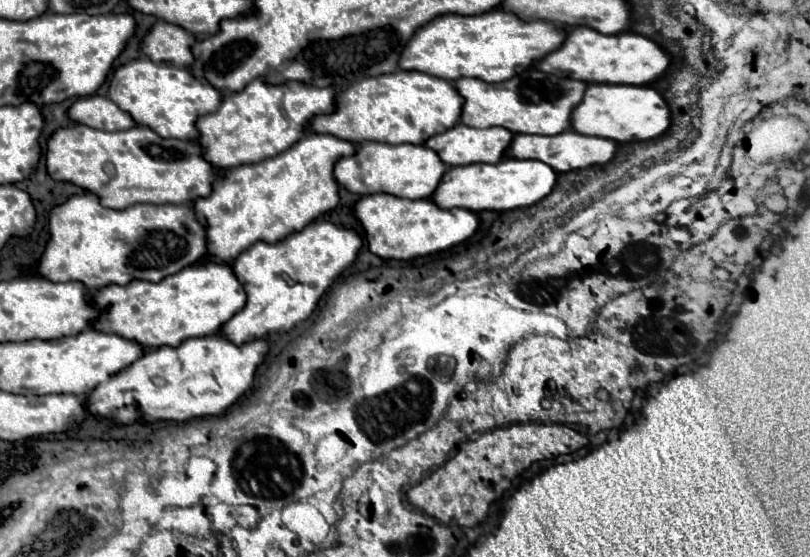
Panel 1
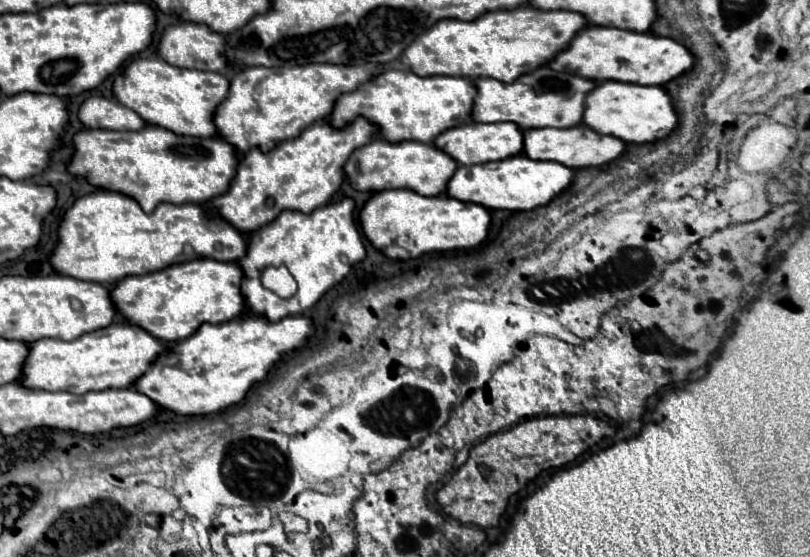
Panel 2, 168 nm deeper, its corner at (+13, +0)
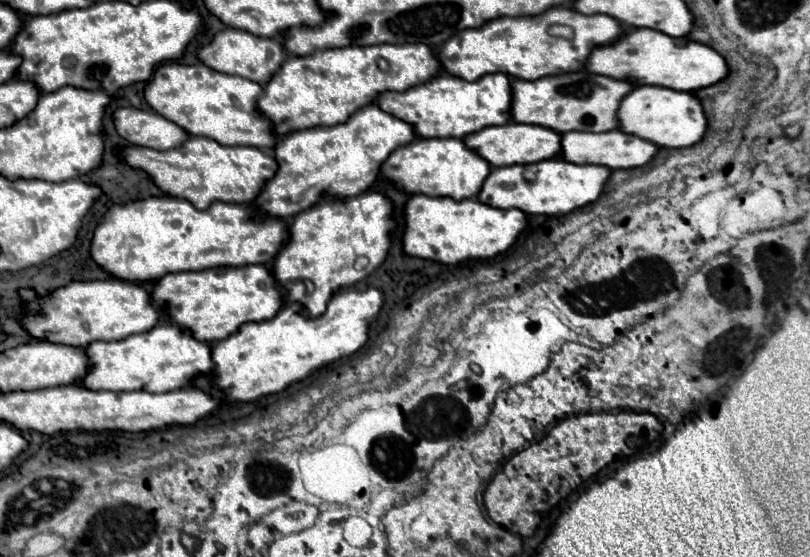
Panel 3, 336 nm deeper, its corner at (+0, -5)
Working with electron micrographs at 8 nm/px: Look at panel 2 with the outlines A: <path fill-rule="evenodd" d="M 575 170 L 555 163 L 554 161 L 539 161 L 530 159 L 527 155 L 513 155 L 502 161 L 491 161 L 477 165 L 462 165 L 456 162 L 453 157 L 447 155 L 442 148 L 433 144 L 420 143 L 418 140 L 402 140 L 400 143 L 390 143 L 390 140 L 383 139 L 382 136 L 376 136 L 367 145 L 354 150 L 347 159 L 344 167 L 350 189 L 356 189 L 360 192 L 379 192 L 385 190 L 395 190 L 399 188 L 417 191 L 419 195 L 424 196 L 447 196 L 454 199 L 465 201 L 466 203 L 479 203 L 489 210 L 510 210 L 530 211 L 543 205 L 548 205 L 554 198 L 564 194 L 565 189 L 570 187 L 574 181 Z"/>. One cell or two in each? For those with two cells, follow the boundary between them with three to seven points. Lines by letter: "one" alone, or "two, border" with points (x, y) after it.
A: two, border (459, 164), (447, 182), (446, 193)

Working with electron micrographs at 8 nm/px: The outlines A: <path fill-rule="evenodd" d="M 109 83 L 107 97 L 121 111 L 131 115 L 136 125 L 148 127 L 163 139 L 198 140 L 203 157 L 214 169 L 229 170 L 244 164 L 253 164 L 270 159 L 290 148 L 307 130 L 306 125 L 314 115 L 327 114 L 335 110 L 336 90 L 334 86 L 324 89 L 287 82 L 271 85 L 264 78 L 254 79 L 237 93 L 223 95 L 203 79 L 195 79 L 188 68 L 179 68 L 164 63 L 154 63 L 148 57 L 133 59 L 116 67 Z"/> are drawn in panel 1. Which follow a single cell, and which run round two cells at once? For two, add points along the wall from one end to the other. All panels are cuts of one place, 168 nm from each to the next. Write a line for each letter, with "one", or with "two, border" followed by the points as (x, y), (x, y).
A: two, border (223, 95), (217, 109), (203, 115), (195, 123), (194, 126), (197, 129), (198, 139)

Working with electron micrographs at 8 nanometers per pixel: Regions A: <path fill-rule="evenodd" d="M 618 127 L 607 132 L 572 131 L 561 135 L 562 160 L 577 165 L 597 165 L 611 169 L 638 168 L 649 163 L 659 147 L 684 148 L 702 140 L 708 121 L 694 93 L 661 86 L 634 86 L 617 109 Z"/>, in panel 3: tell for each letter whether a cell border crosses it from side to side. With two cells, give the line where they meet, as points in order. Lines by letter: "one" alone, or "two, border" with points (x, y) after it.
A: two, border (617, 128), (646, 139), (658, 147)

